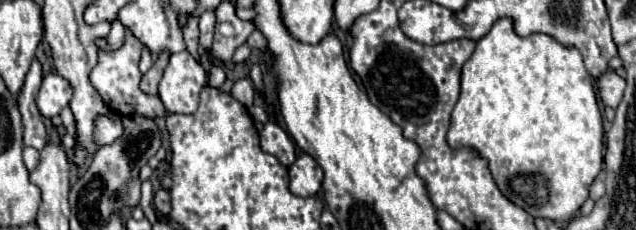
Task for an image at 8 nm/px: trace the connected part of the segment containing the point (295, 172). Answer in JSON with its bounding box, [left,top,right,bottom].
[289,154,323,196]

